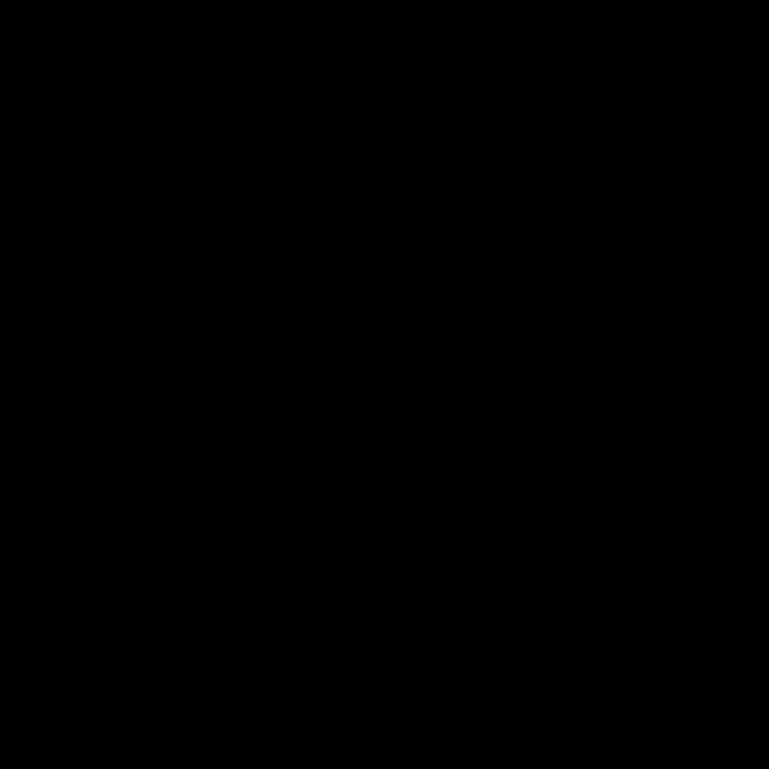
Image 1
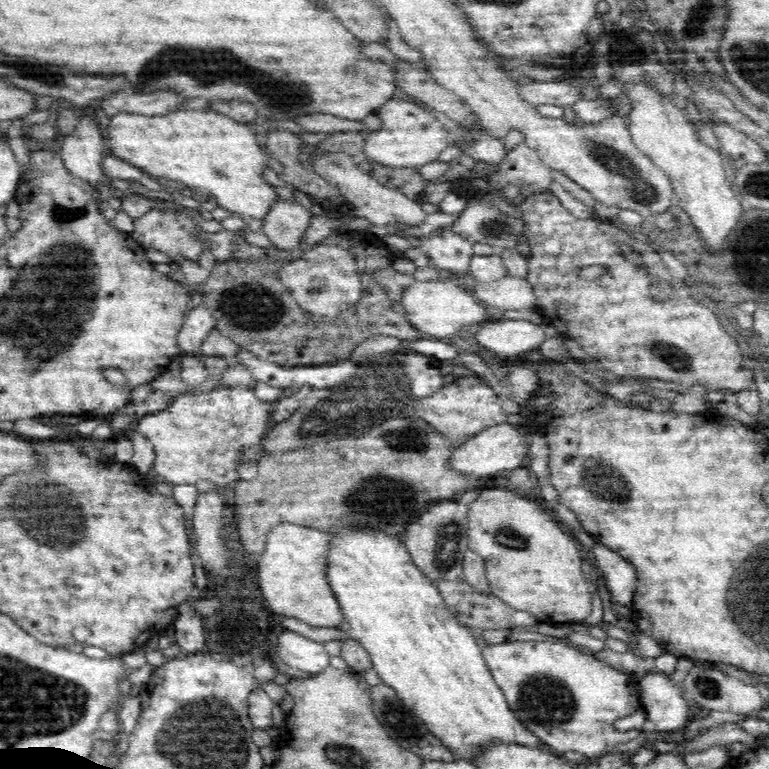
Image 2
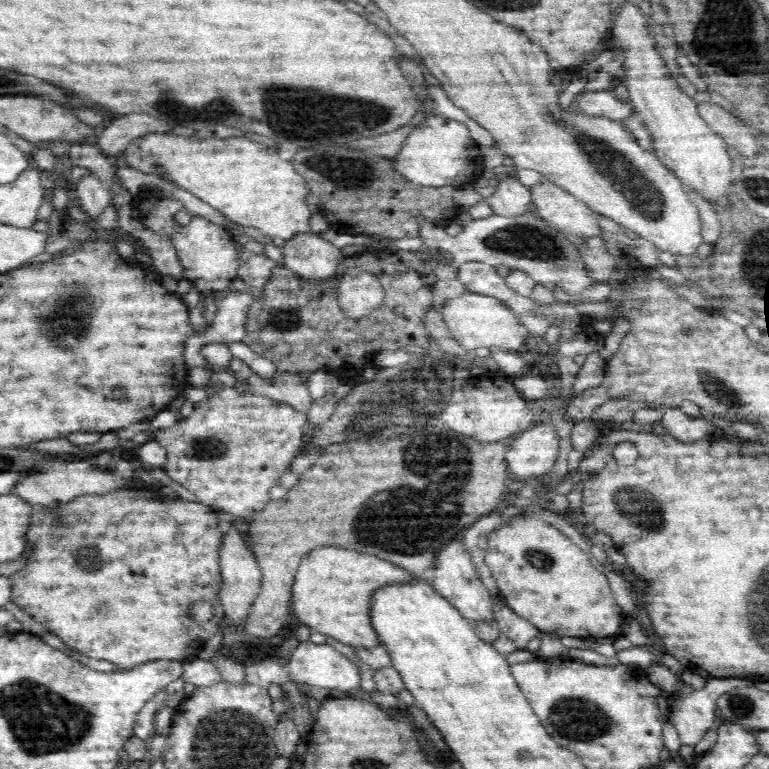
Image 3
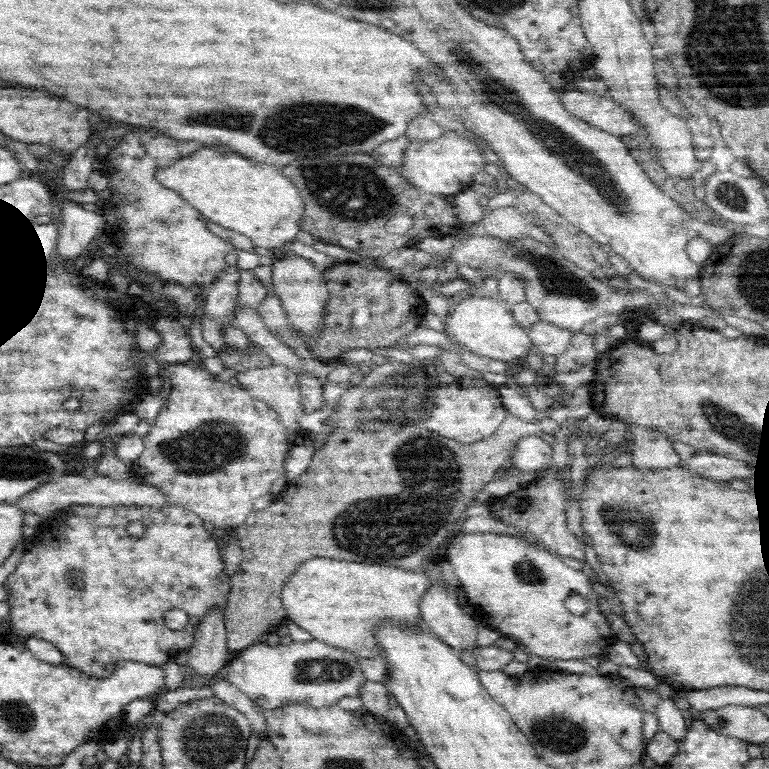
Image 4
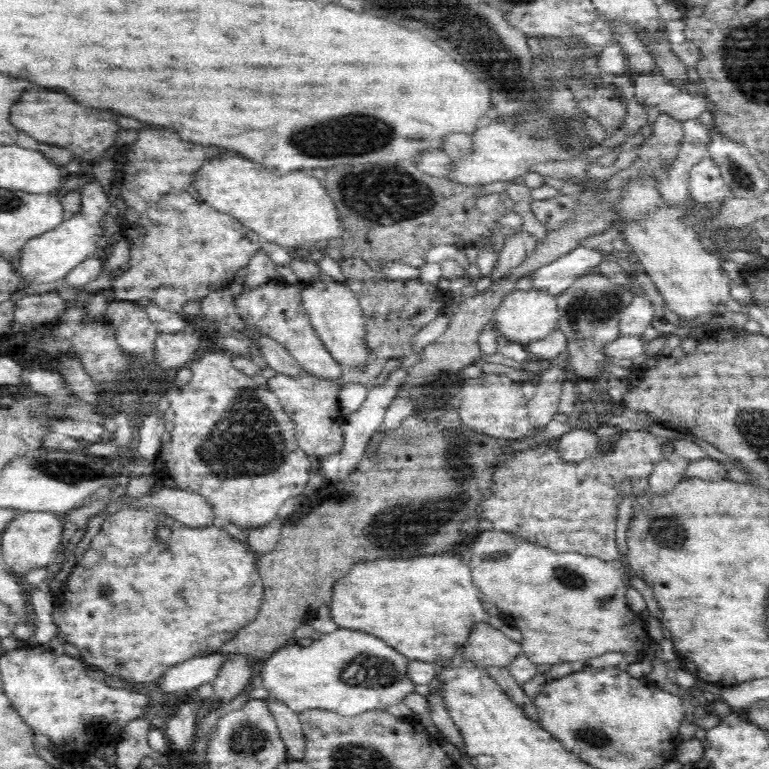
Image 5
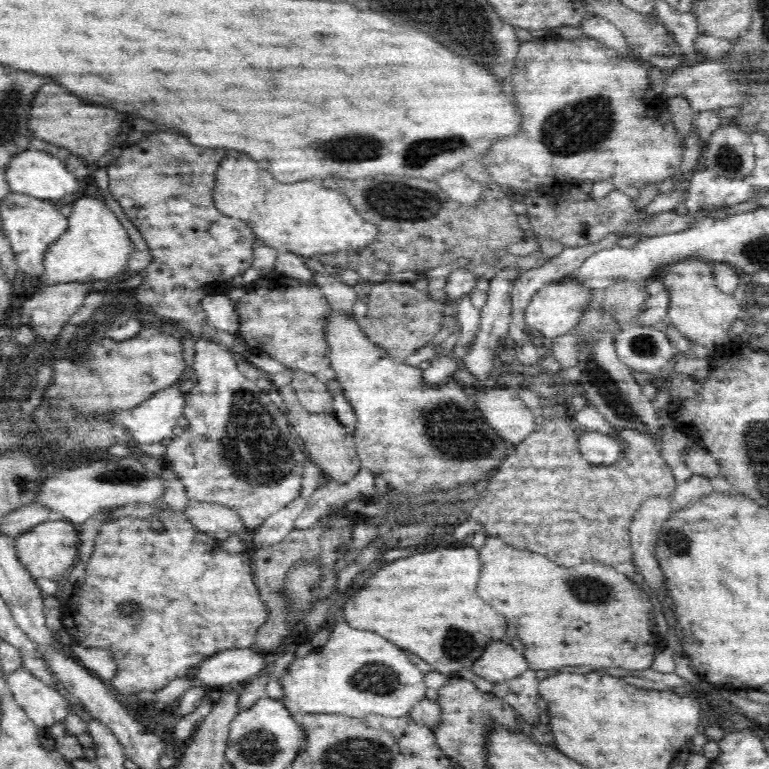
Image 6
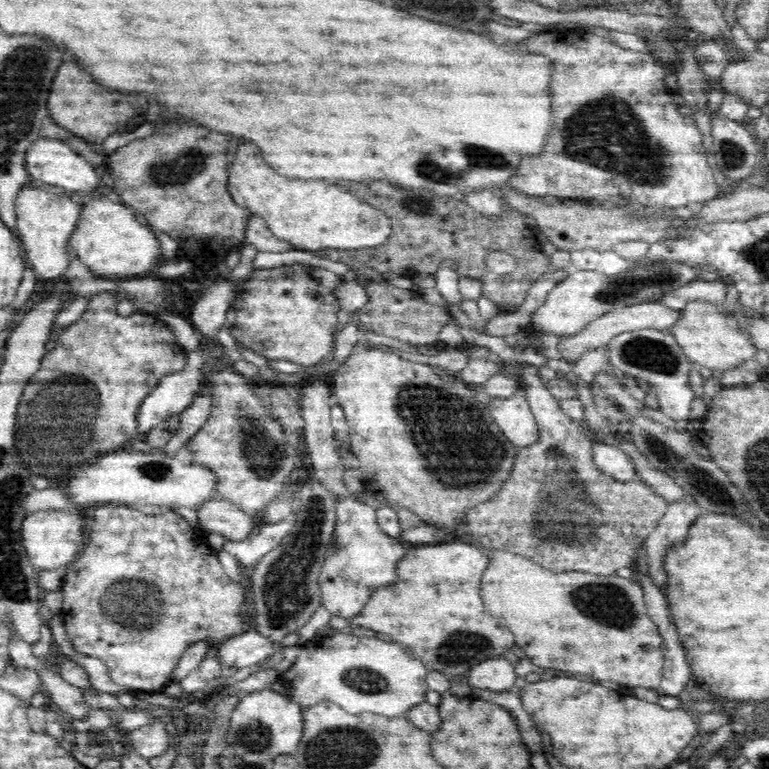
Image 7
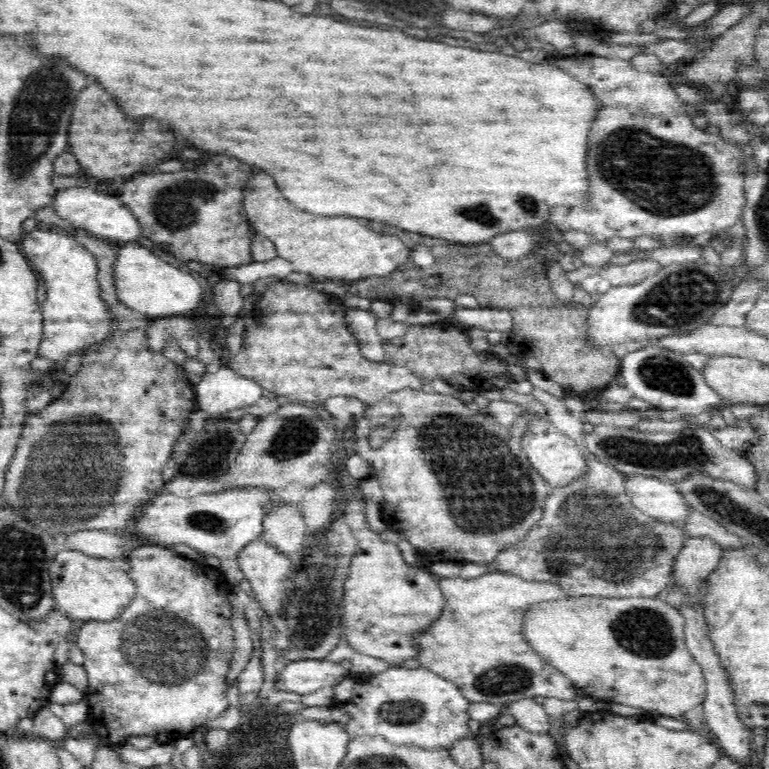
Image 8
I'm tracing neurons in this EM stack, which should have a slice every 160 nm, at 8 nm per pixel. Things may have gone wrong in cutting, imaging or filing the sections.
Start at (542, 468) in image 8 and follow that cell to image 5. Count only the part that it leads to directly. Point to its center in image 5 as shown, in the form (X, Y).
(495, 405)

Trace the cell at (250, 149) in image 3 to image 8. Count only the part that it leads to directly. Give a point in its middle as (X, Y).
(348, 250)

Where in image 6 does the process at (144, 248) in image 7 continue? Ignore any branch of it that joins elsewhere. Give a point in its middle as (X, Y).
(96, 248)

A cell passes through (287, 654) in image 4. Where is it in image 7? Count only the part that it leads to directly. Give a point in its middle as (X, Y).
(363, 674)

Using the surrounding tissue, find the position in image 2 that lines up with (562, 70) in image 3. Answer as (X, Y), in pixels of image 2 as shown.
(546, 58)

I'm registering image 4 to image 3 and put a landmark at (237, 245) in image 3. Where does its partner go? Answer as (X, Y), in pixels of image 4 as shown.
(217, 247)

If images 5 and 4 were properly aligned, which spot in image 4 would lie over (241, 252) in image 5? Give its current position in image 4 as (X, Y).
(221, 254)

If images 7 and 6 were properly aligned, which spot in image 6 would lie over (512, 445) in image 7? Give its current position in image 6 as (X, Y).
(518, 447)

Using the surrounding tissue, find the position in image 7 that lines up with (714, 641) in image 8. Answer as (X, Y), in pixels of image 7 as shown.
(689, 623)

